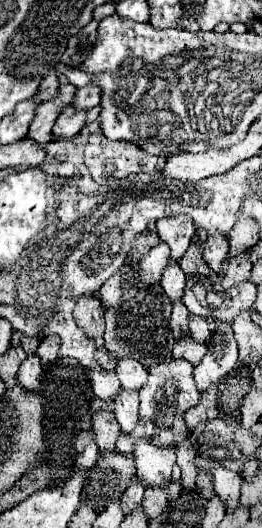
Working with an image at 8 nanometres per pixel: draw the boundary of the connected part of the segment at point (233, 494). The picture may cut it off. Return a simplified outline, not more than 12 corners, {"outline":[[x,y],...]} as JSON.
{"outline":[[224,466],[214,474],[214,490],[228,512],[240,500],[240,474]]}

